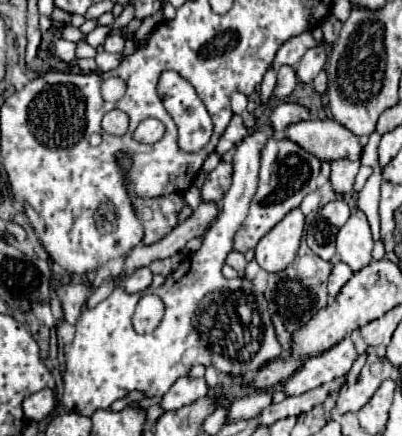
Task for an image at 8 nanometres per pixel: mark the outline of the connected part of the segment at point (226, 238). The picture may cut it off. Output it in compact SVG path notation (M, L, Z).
M266 123L238 143L232 161L234 177L222 199L220 215L208 227L202 247L190 255L190 259L182 261L180 267L170 273L172 281L166 281L168 285L162 285L156 293L166 305L164 319L156 331L138 335L132 329L130 317L142 293L128 293L124 287L116 287L112 295L96 307L84 309L76 323L74 341L64 347L66 369L62 403L68 411L90 417L96 409L108 409L132 389L144 391L148 397L162 397L170 385L178 377L188 375L194 365L212 365L222 373L244 375L282 355L264 295L244 277L226 279L222 275L224 259L232 251L232 237L244 223L248 205L258 187L260 153L272 137L274 129Z

